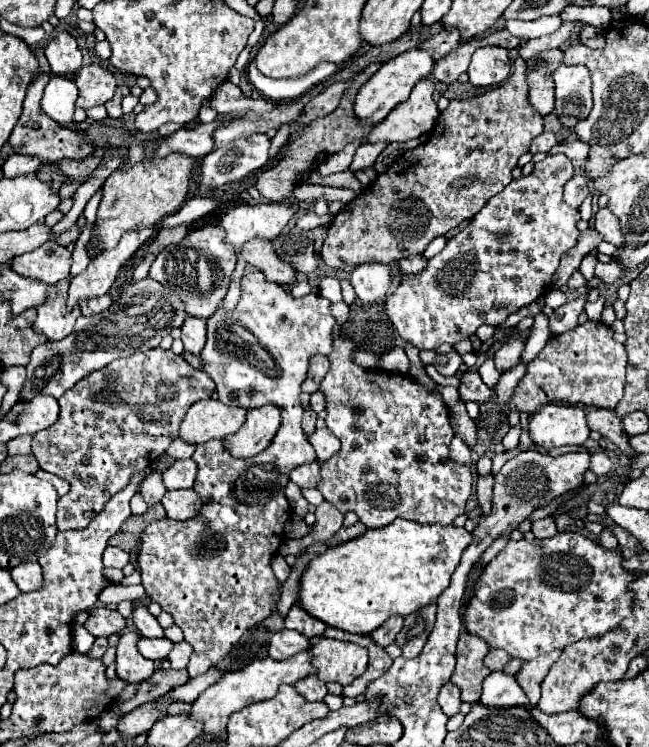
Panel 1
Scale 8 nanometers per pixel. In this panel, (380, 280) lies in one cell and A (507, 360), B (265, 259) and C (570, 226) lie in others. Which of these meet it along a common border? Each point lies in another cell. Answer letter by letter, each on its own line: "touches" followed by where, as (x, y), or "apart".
A: apart
B: apart
C: touches (389, 292)

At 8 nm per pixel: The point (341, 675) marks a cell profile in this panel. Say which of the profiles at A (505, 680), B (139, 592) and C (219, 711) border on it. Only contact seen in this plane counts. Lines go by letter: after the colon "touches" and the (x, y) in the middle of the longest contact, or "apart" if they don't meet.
A: apart
B: apart
C: touches (310, 661)

